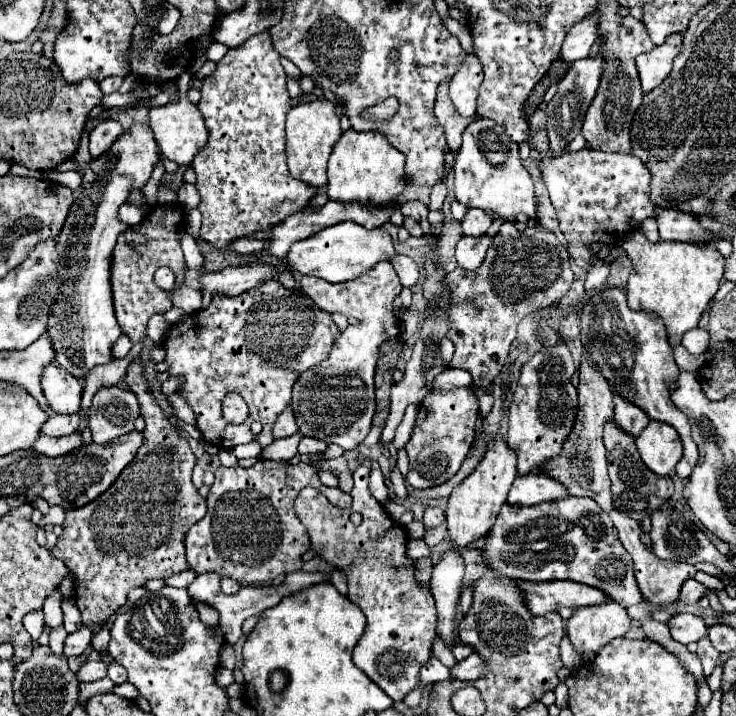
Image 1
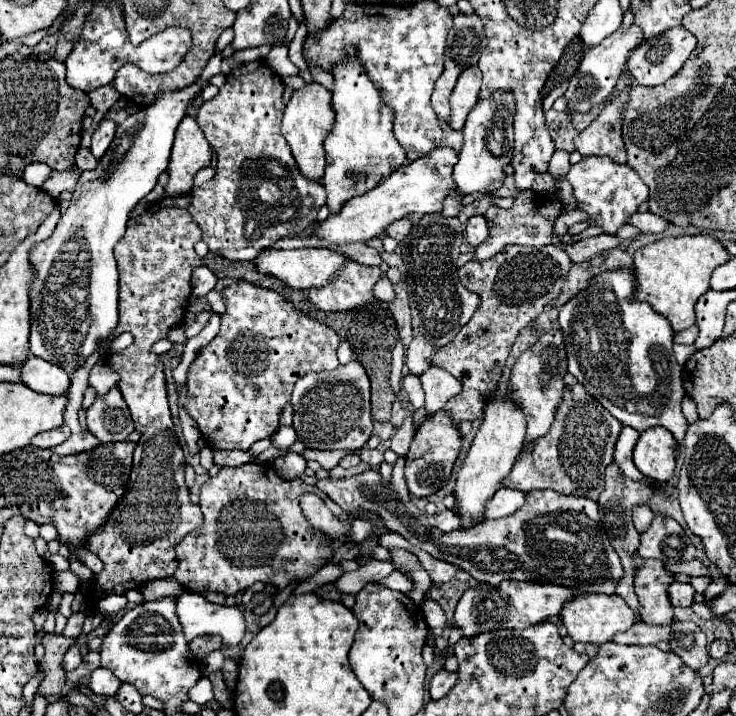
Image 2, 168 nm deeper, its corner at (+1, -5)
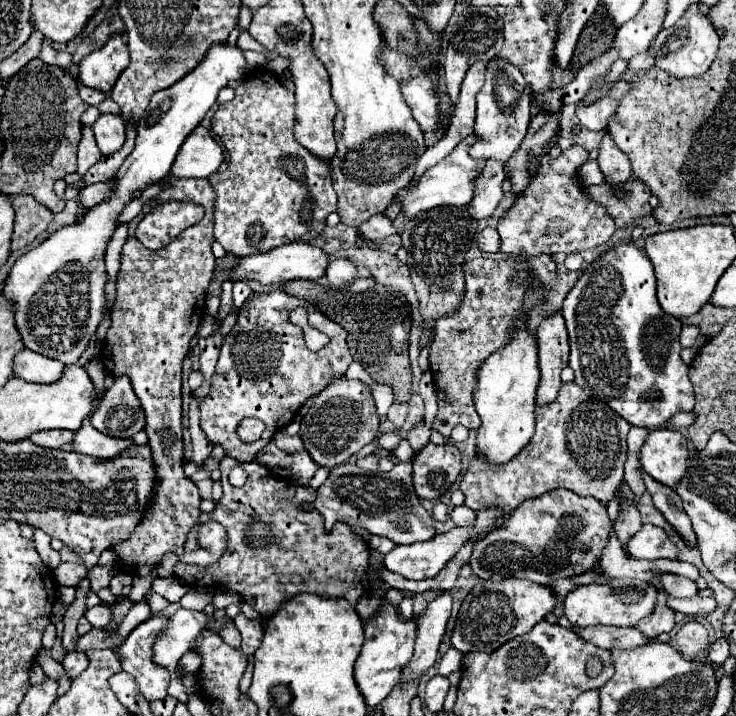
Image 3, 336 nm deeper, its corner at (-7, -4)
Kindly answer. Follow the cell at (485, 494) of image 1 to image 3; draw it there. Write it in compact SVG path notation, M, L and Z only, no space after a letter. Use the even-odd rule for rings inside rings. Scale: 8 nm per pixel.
M516 327L508 345L504 345L504 349L498 349L496 353L492 353L478 371L478 383L476 383L476 391L474 391L474 407L476 413L480 415L480 429L478 429L478 455L484 457L486 461L492 463L508 463L516 453L520 453L520 449L524 449L524 445L528 445L528 441L534 435L534 405L536 405L536 387L540 381L540 369L538 369L538 347L536 347L536 335L532 335L528 331L528 327Z

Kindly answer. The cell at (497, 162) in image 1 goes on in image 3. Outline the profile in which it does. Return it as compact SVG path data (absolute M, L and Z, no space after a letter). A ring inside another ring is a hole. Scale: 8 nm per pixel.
M490 59L486 65L486 83L476 95L476 127L474 133L478 135L478 141L470 149L470 157L474 159L496 159L496 161L508 161L512 153L520 147L520 141L528 129L528 121L532 119L532 107L530 107L530 89L524 81L522 73L504 59Z

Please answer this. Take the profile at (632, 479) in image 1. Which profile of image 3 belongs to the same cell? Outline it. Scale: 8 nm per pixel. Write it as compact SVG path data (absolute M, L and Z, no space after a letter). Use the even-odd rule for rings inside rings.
M624 481L620 485L619 493L621 493L622 502L614 527L620 543L626 545L628 537L632 537L632 533L636 533L642 527L642 521L640 521L640 513L636 511L634 505L635 495Z

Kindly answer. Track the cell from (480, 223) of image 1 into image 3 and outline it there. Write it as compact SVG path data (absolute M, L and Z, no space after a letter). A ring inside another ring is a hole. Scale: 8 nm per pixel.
M486 227L486 229L478 235L478 249L480 249L480 251L488 251L488 253L500 251L500 237L498 237L498 231Z

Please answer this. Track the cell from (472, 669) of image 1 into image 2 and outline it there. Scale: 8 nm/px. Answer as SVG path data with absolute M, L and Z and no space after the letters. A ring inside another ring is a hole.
M446 668L438 670L438 672L434 674L432 682L430 682L430 696L432 696L434 700L444 698L444 696L452 690L452 686L454 686L456 682L458 682L458 674L456 674L456 672L450 672L450 670L446 670Z

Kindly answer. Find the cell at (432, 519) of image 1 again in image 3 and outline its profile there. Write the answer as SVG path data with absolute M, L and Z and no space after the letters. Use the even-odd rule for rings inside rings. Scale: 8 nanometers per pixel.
M460 505L460 507L454 507L450 511L450 519L458 525L458 527L472 527L476 523L476 511L468 509L466 505Z

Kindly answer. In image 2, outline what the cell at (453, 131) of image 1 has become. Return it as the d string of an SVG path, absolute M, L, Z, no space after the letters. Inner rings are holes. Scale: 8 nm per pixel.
M458 14L454 16L454 26L448 34L448 40L446 40L446 52L444 52L444 58L446 58L446 64L444 64L444 72L442 76L436 80L436 88L434 88L434 94L432 94L432 108L434 112L438 114L438 118L442 122L448 124L448 118L450 118L450 94L454 90L454 84L460 76L460 72L472 64L478 62L480 58L480 50L484 50L484 26L480 22L480 18L476 14Z

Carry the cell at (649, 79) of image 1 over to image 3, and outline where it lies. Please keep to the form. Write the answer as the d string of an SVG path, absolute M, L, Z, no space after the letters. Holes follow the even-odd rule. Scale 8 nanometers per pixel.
M690 5L674 27L662 29L656 35L656 39L652 41L652 49L656 51L656 65L660 69L664 69L666 73L670 73L674 77L698 77L714 61L718 43L720 43L720 39L714 31L712 23L708 21L708 17L698 11L698 5Z

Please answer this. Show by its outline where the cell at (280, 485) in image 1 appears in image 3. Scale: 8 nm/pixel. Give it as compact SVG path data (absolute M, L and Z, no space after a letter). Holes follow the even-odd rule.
M228 455L220 461L220 473L222 473L222 487L224 497L216 505L216 509L208 515L210 519L226 525L228 529L228 547L226 553L210 567L198 567L198 565L174 565L174 575L186 581L190 587L222 587L238 591L250 607L254 607L264 619L270 619L278 613L280 603L288 601L290 597L298 593L316 593L322 597L342 597L350 601L352 605L358 603L362 595L366 595L366 583L368 583L368 545L350 531L344 523L334 523L330 531L324 527L324 519L314 509L312 501L316 499L310 487L300 487L292 483L290 479L278 479L274 477L266 467L260 463L242 463L242 467L248 473L248 481L244 487L232 487L228 483L230 469L236 467L236 461Z

